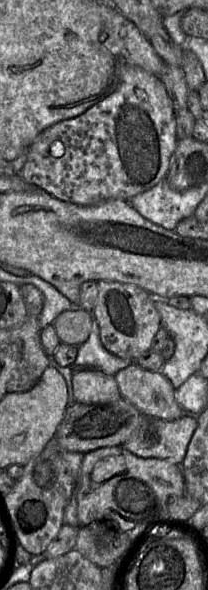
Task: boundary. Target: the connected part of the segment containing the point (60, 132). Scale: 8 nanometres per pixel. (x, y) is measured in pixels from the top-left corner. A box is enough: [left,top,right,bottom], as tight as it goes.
[19,65,177,206]

